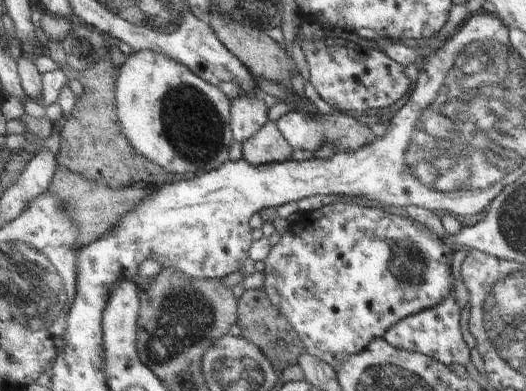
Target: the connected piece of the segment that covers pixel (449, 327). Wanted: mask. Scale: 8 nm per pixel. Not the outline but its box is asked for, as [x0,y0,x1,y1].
[383,287,469,367]

